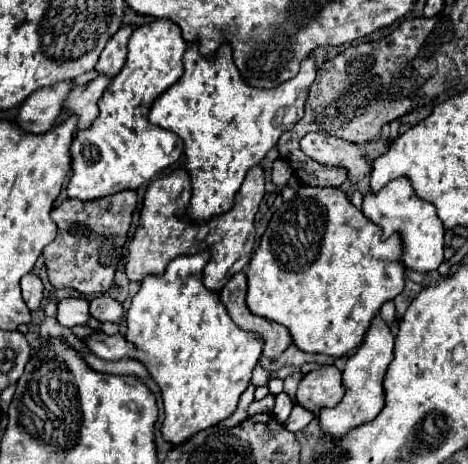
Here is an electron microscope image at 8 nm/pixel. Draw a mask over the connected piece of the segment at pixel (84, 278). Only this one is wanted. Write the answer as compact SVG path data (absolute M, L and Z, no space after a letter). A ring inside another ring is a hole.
M118 192L88 202L68 198L52 210L50 216L58 226L58 236L44 248L44 258L48 280L56 290L70 288L84 296L96 296L110 290L136 202L136 192Z

